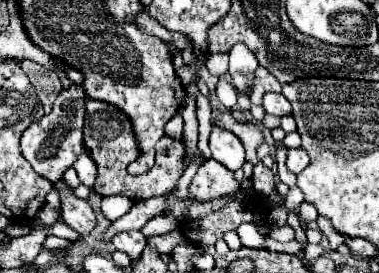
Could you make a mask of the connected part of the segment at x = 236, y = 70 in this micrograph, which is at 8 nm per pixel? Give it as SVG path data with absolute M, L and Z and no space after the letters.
M243 43L233 45L233 49L229 51L229 73L231 73L233 85L239 91L247 93L257 67L259 63L255 61L255 55Z

